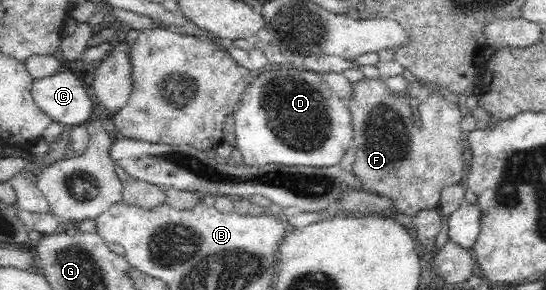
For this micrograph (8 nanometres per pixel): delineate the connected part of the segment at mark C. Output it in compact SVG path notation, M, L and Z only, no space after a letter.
M71 72L35 80L31 94L35 104L49 114L53 122L63 125L85 125L93 113L93 101L83 85Z

